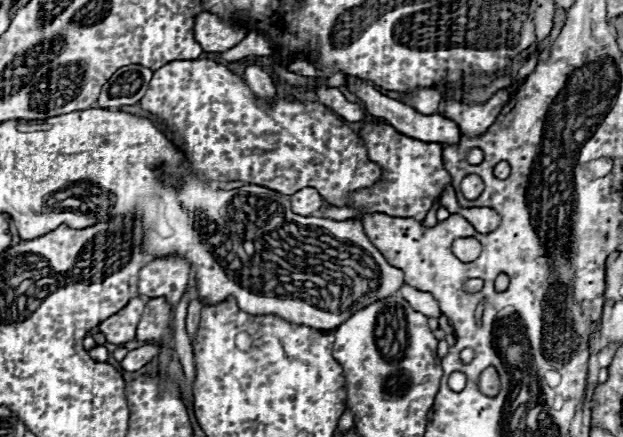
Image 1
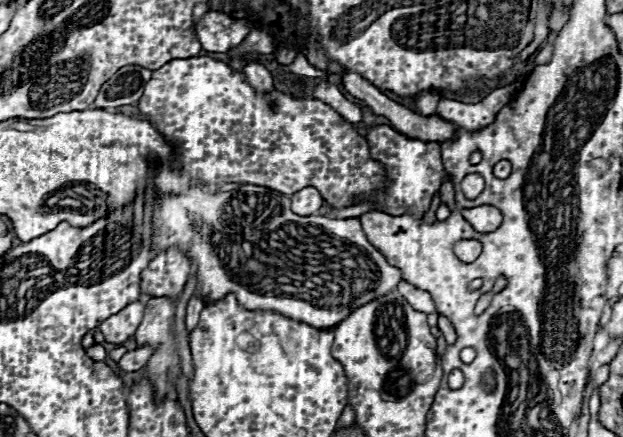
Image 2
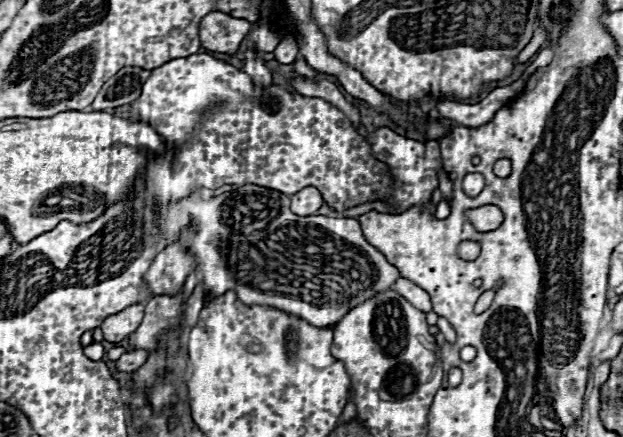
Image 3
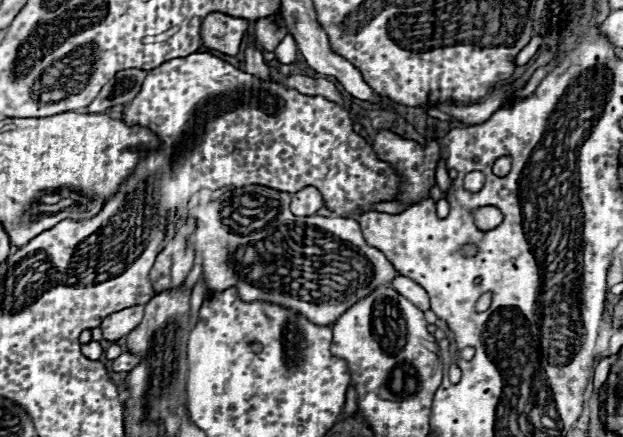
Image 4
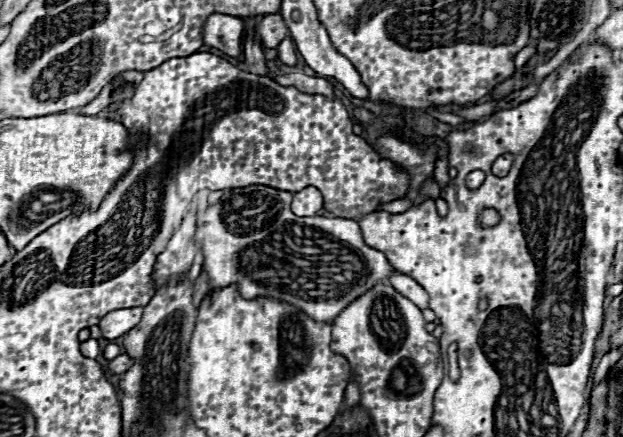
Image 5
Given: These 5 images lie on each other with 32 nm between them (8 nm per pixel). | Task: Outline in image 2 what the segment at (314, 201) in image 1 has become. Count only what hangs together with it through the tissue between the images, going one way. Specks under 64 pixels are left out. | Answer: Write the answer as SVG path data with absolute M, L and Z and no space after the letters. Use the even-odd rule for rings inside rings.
M302 188L300 192L292 194L292 212L298 216L310 216L322 206L322 196L316 188Z

